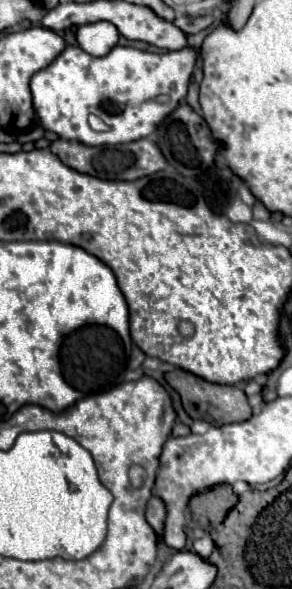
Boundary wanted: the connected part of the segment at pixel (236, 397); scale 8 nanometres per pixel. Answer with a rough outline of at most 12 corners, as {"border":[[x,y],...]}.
{"border":[[182,369],[166,383],[190,419],[246,421],[252,411],[236,385],[208,383]]}

